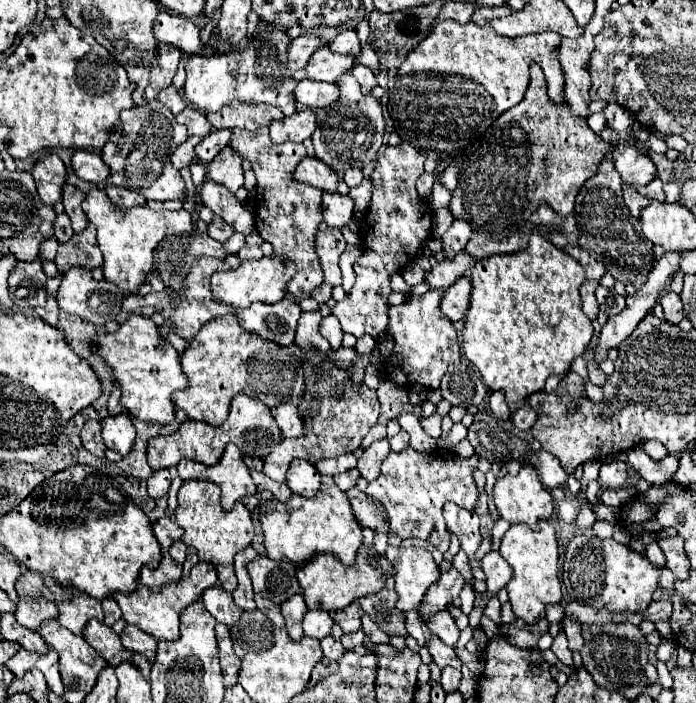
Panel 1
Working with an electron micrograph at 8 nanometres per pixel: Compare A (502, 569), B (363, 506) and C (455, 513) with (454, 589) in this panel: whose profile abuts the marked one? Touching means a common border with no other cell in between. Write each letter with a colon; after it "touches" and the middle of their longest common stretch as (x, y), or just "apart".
A: apart
B: apart
C: apart

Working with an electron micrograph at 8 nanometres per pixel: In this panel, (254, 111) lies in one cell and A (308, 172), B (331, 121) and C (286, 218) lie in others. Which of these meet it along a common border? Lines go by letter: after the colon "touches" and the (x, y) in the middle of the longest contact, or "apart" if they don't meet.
A: apart
B: apart
C: touches (250, 130)

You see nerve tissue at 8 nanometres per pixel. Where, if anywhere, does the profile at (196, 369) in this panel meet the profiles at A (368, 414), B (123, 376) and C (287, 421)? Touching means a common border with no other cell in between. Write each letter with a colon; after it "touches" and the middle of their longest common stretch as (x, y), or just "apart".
A: touches (303, 378)
B: touches (180, 389)
C: touches (284, 402)

